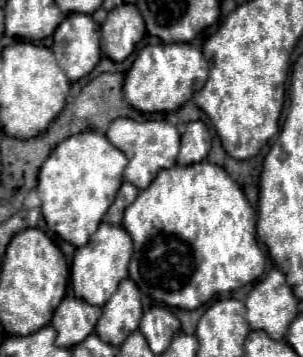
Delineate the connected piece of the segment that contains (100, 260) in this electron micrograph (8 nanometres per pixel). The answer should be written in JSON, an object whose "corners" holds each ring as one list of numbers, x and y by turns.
{"corners":[[102,222,98,230,90,236,90,242,84,248,78,248,72,260,72,288,76,298,86,300,88,304,102,306,116,292,118,284,128,278,128,262,132,256,132,240,122,226]]}

